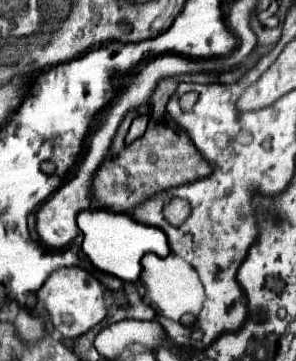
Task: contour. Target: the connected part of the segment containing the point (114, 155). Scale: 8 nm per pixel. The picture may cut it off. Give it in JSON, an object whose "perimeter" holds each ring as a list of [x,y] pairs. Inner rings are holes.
{"perimeter":[[[204,73],[162,79],[156,85],[150,101],[146,105],[138,107],[136,111],[126,113],[126,117],[122,119],[122,123],[120,123],[114,139],[112,139],[112,145],[110,145],[106,159],[102,161],[102,165],[98,167],[98,171],[92,177],[92,203],[96,207],[108,209],[108,211],[114,211],[114,213],[128,213],[128,211],[136,209],[138,205],[146,203],[158,191],[166,191],[166,189],[172,189],[172,187],[180,187],[180,185],[198,181],[212,171],[210,165],[194,149],[188,135],[184,131],[176,131],[178,125],[174,125],[170,121],[170,117],[166,115],[168,99],[176,91],[178,83],[188,81],[188,79],[196,81],[196,83],[204,83]],[[138,115],[150,117],[148,129],[140,139],[126,145],[124,137],[128,133],[132,119],[138,117]]]}

